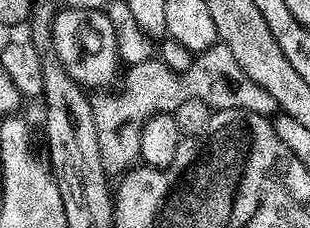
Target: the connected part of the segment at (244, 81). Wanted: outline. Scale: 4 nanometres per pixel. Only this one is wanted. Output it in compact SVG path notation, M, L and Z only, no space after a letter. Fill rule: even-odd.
M215 43L212 48L197 54L192 67L188 67L183 73L173 73L157 59L131 65L125 72L121 74L122 90L118 94L102 91L92 101L100 143L100 159L110 175L125 174L139 160L140 135L149 117L156 113L173 113L176 107L180 107L180 103L188 103L188 99L200 99L214 111L243 109L261 117L270 117L278 109L272 95L268 95L268 91L257 86L240 69L235 56L221 43Z

